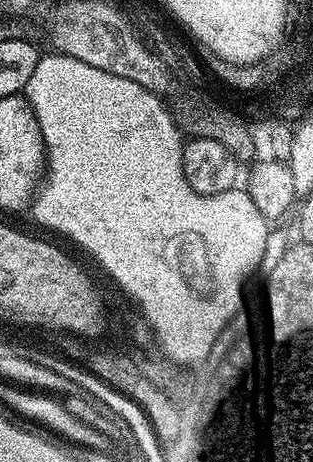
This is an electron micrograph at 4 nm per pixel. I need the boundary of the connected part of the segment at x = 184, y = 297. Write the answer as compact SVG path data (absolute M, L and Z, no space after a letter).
M63 54L55 55L41 55L38 66L34 66L34 74L30 74L30 82L23 91L42 130L46 149L46 179L31 205L30 212L36 215L36 220L42 227L53 228L54 231L69 236L74 243L81 244L97 260L101 269L111 269L112 273L119 277L120 283L124 284L128 291L135 293L140 303L144 304L144 309L148 311L163 343L170 349L170 355L179 360L200 359L208 349L212 330L219 327L224 316L235 308L243 275L260 268L259 264L264 260L264 251L268 248L269 221L259 213L258 208L251 201L250 194L243 187L237 186L222 194L203 196L188 185L182 170L182 154L184 153L182 136L180 133L174 133L173 127L169 125L167 117L164 116L164 112L160 110L156 101L152 100L147 92L140 91L135 82L130 82L130 78L118 78L118 74L106 74L106 71L95 69L94 66L86 65L76 58Z

